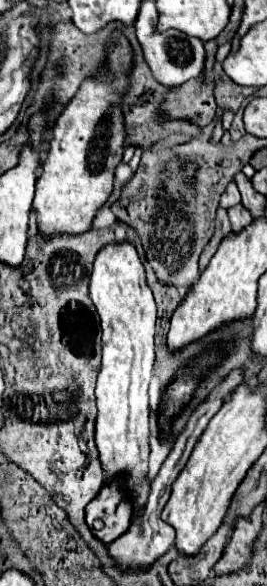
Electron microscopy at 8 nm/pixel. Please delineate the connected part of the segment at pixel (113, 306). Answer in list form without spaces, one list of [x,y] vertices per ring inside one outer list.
[[[129,243],[107,245],[95,259],[89,285],[91,301],[97,307],[103,329],[103,363],[97,375],[97,419],[95,419],[95,445],[99,451],[99,461],[105,473],[105,483],[119,479],[125,497],[133,507],[133,519],[141,517],[145,509],[145,499],[149,497],[149,381],[155,361],[155,319],[157,307],[151,289],[145,283],[145,267]]]

